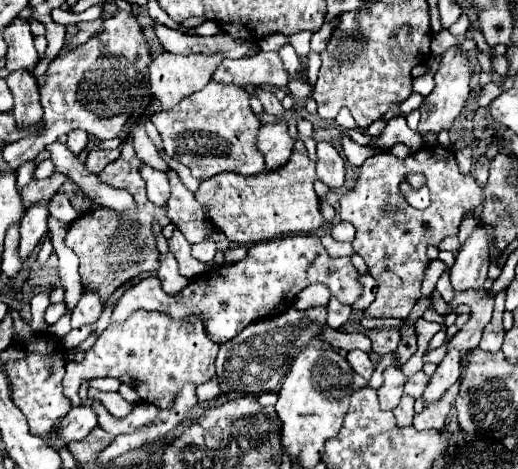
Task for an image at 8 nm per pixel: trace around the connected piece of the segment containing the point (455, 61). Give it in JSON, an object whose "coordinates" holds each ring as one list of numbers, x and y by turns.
{"coordinates":[[455,46,455,48,449,48,449,50,443,54,443,62,441,62,439,72,435,74,435,90,423,100,419,110,421,118,417,132,421,134,423,146,427,146,425,136,427,136,429,132,431,132,431,134,439,134,443,129,450,129,469,97,469,80,471,80,471,72,469,72,467,54,461,54,457,46]]}

